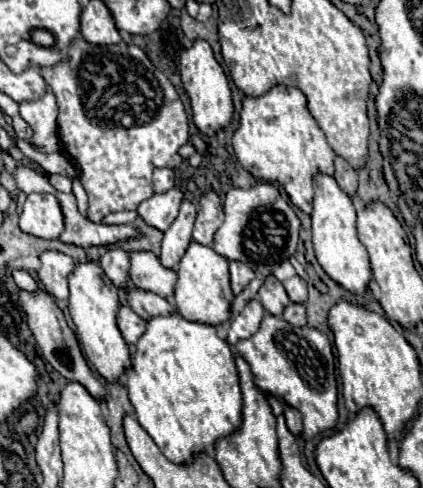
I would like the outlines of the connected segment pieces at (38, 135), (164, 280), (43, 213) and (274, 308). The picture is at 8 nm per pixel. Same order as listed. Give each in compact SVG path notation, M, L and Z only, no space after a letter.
M46 90L38 100L24 101L19 104L19 114L34 130L32 144L40 152L58 152L60 138L56 130L58 104L52 90Z
M130 252L130 278L134 286L152 290L162 298L174 292L176 272L162 266L160 258L154 252Z
M28 194L20 214L20 230L44 240L56 240L64 230L58 200L52 194Z
M268 276L264 280L264 284L258 290L258 300L262 302L262 306L266 308L266 312L274 314L274 316L282 316L284 308L290 304L290 298L282 286L282 282L274 276Z

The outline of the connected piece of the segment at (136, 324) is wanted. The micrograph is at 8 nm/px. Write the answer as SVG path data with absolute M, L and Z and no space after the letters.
M120 306L116 314L116 322L128 344L136 344L138 338L144 334L144 320L136 312L132 312L128 306Z

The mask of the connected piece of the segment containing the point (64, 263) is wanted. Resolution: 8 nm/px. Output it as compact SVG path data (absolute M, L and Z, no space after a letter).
M46 250L40 254L40 270L38 270L38 282L44 286L48 294L52 294L56 300L68 298L68 274L72 272L74 260L58 250Z

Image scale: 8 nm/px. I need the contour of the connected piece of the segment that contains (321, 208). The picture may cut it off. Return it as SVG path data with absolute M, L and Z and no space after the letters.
M318 172L314 176L314 204L312 204L312 242L316 258L326 274L340 286L354 294L364 294L368 282L372 280L370 260L364 244L356 234L356 210L350 196L338 186L334 176Z

